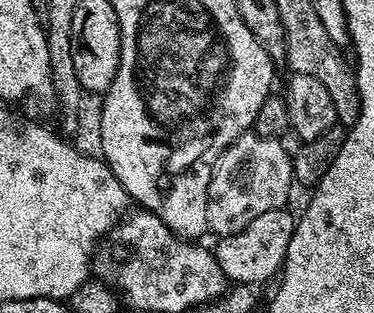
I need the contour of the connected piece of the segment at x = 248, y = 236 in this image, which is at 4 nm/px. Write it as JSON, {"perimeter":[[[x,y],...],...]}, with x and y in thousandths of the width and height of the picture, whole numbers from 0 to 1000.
{"perimeter":[[[770,665],[711,674],[706,687],[671,700],[671,712],[650,725],[650,738],[615,757],[588,760],[578,773],[580,837],[615,901],[687,917],[695,914],[695,898],[709,898],[717,885],[738,888],[749,875],[789,716],[786,684],[778,687],[773,677]]]}

